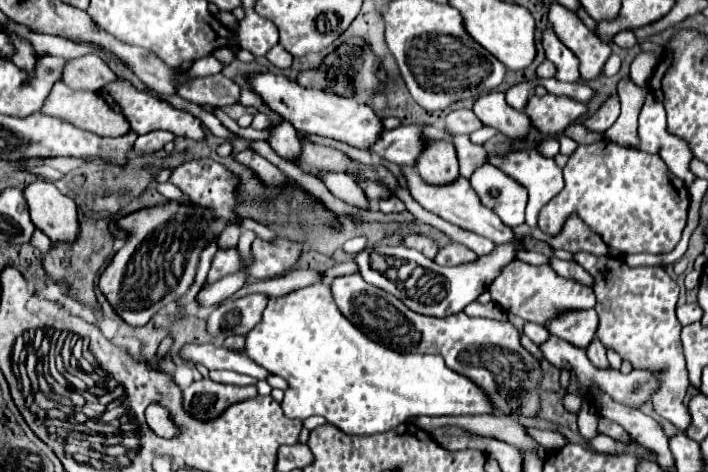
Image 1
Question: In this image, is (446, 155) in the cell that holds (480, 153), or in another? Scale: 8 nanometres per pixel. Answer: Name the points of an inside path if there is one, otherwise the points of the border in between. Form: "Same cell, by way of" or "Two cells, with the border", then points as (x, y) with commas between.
Two cells, with the border (450, 139), (451, 143), (453, 143), (454, 148), (457, 152), (460, 177)

